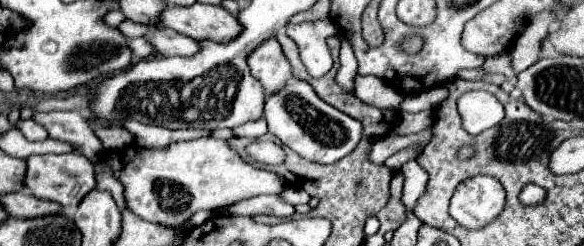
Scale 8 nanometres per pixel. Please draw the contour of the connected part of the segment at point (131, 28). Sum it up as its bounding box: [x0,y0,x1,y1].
[117,19,151,39]

